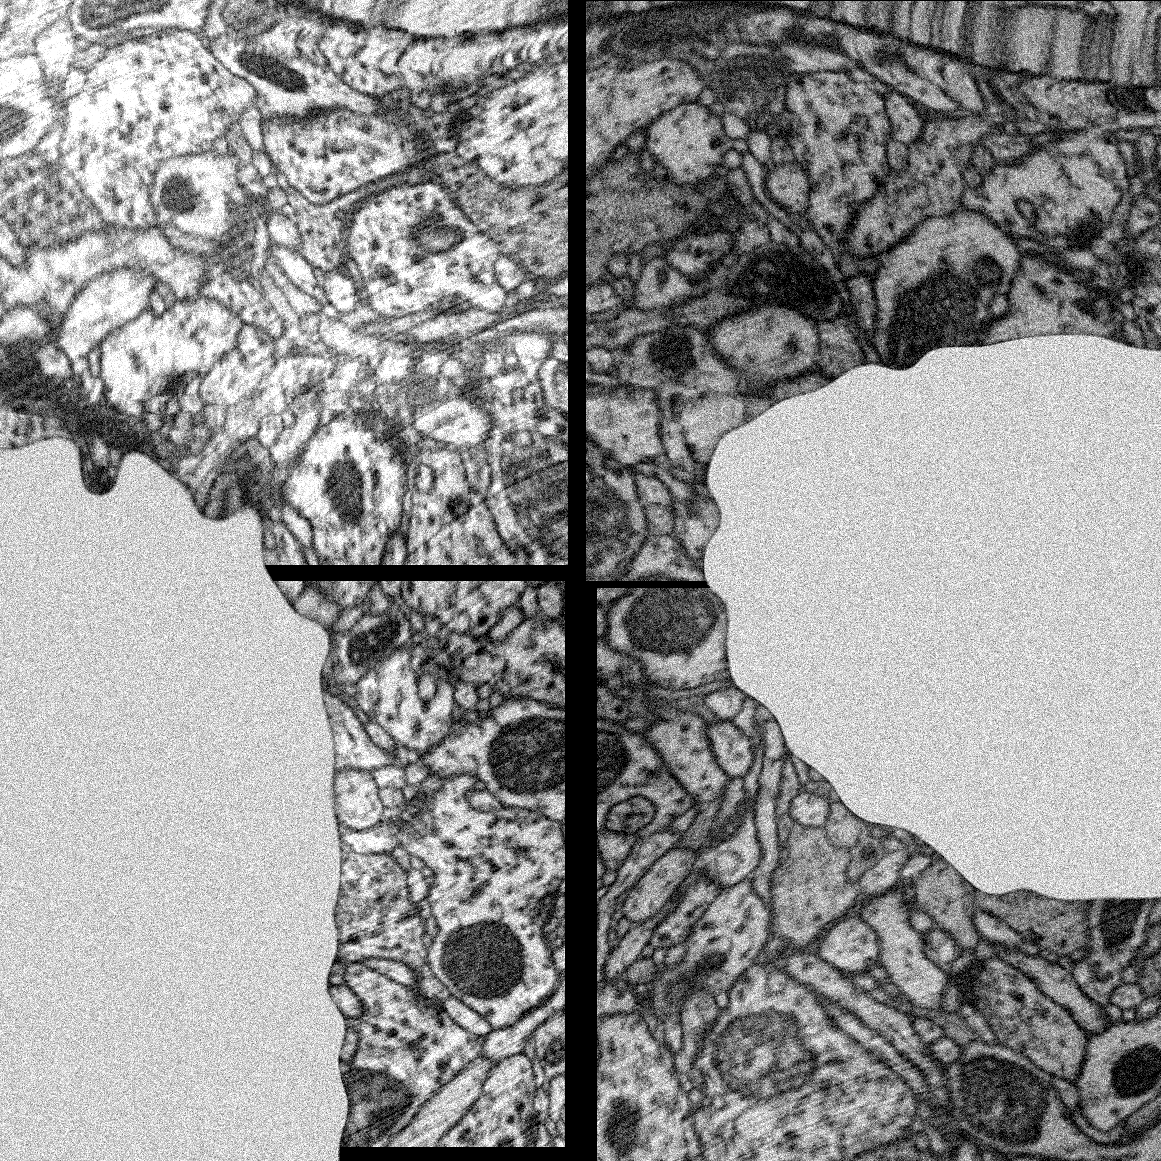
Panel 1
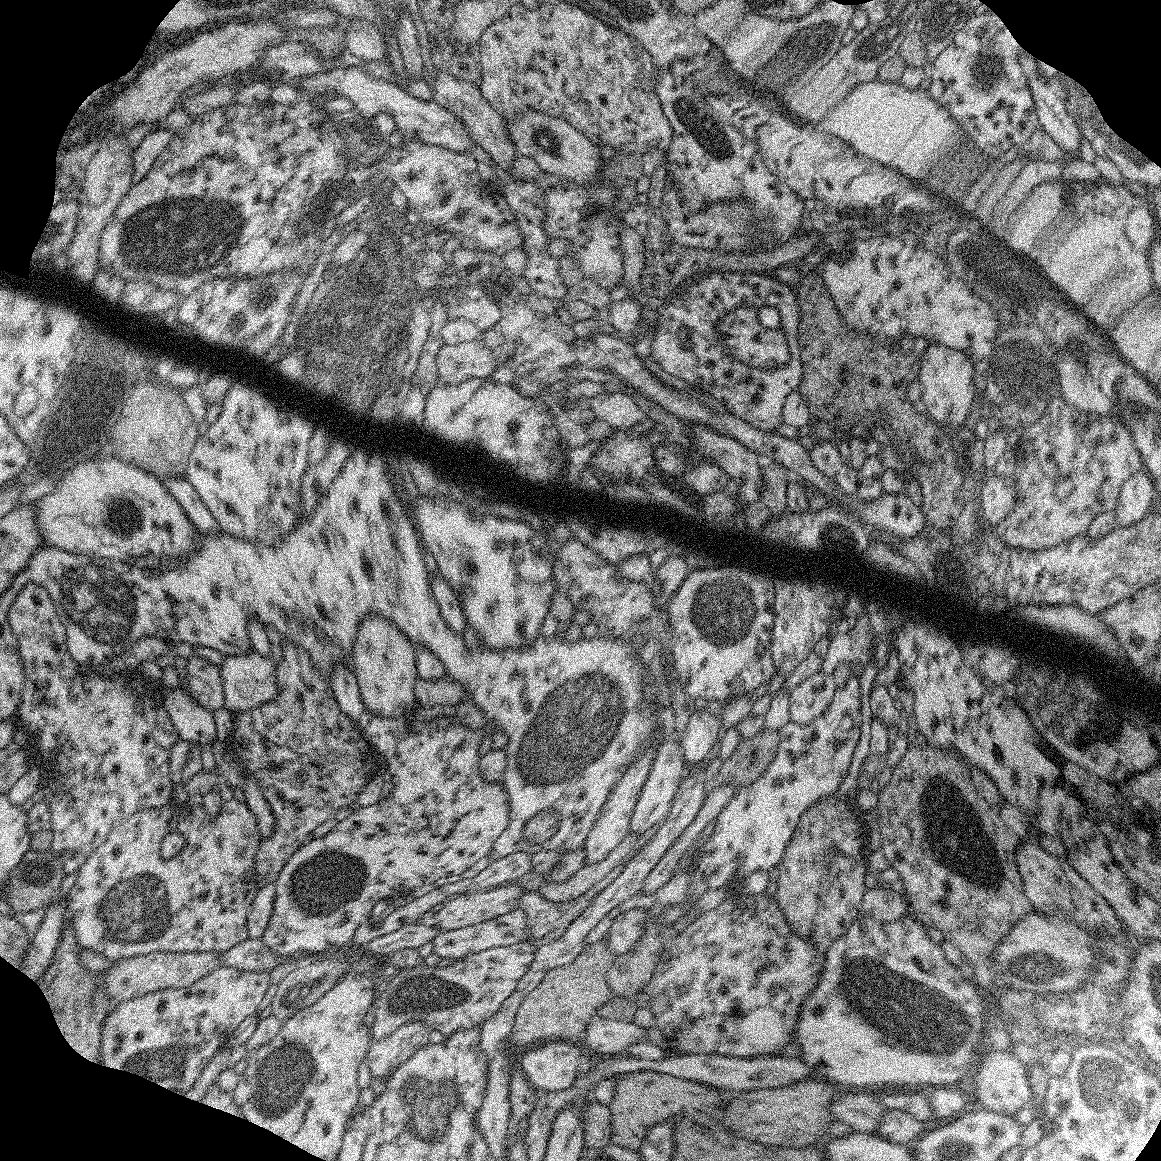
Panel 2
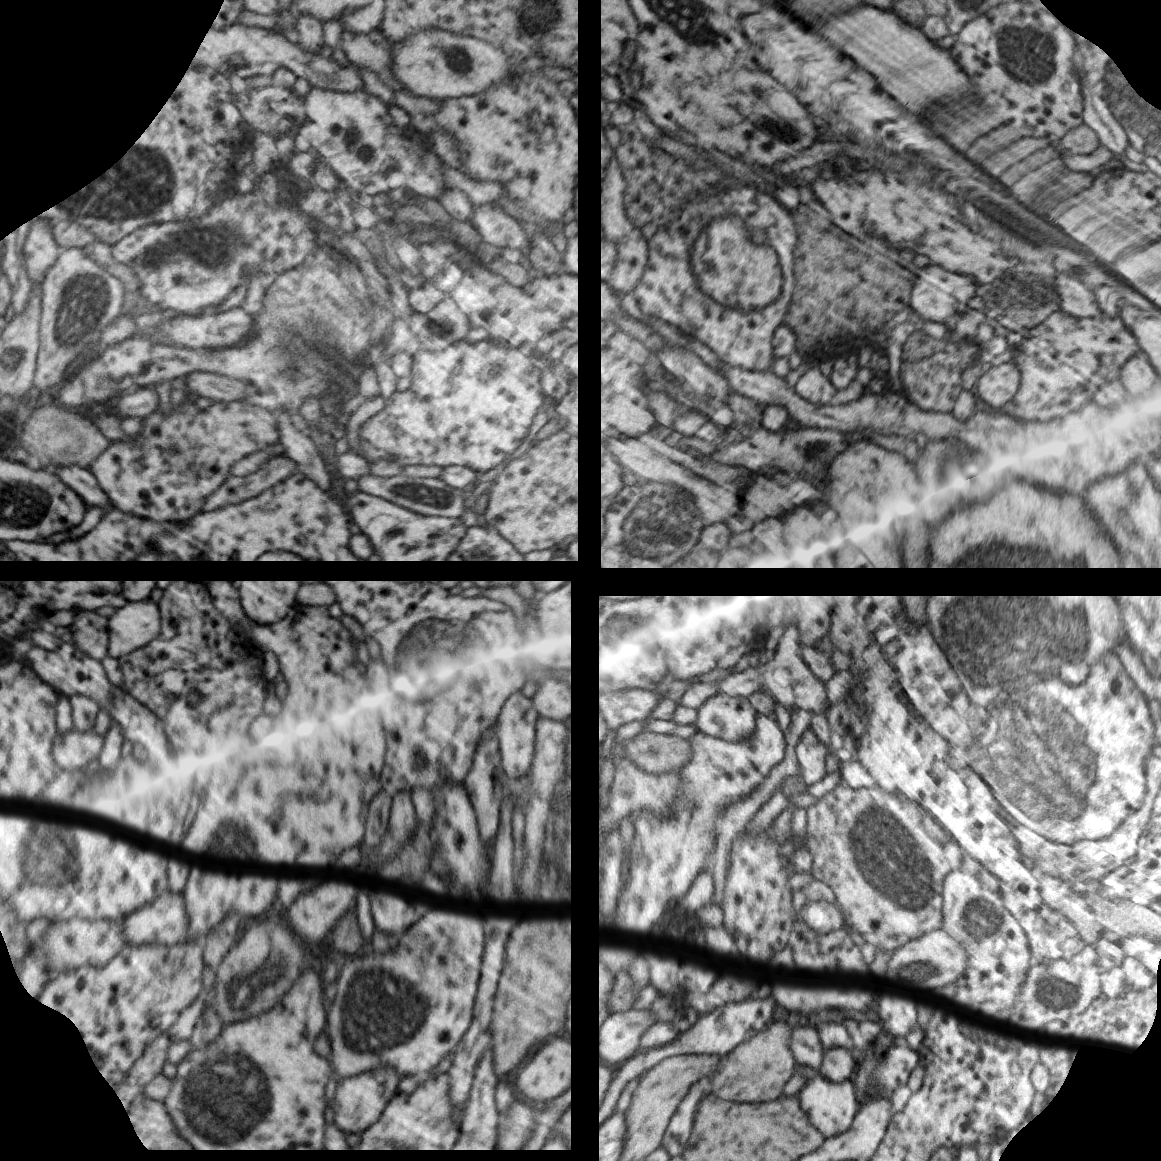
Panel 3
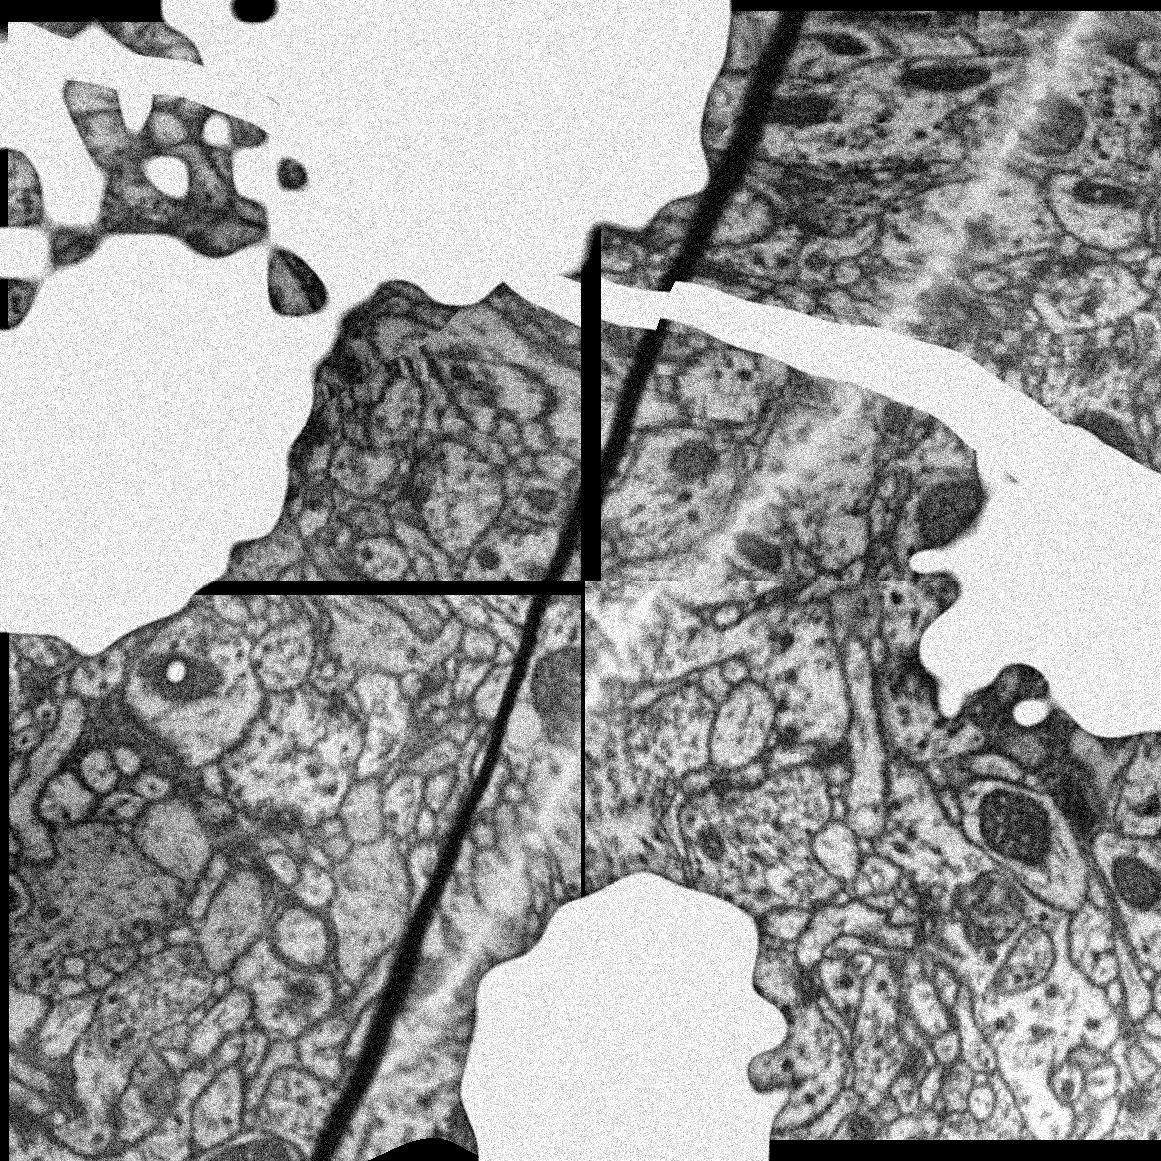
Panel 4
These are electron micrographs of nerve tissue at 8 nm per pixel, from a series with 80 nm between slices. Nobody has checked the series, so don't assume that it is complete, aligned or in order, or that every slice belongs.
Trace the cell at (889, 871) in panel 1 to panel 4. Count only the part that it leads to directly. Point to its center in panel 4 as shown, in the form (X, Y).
(317, 889)

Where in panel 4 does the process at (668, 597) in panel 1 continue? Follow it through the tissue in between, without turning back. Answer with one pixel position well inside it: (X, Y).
(520, 576)

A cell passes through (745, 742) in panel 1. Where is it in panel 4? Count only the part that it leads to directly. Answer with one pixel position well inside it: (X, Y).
(492, 699)

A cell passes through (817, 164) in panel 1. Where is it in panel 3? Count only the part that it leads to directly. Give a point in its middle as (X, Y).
(1065, 358)

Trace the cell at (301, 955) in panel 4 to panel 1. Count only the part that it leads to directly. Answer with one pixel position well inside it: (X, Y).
(847, 946)

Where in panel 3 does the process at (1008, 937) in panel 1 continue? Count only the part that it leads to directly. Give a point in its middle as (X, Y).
(678, 1126)

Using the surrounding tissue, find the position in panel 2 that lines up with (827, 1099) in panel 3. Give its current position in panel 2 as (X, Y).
(880, 1158)

